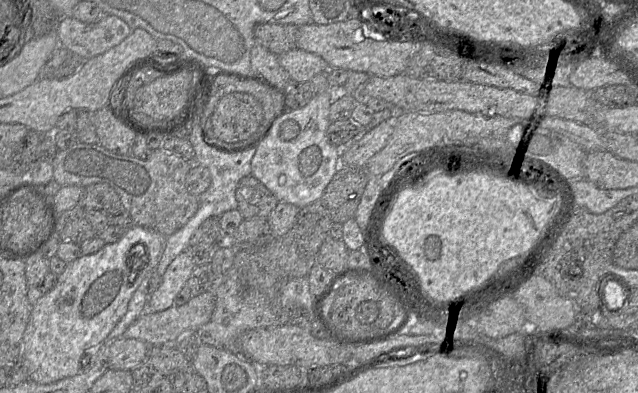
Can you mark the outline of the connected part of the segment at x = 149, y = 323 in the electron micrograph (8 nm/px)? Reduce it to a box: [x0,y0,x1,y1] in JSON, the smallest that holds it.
[123,290,215,346]

